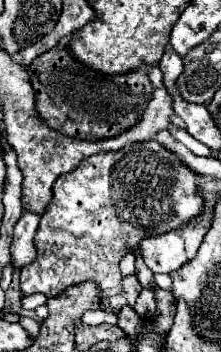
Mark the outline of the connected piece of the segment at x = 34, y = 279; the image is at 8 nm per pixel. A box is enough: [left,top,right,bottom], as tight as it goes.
[20,140,204,300]

